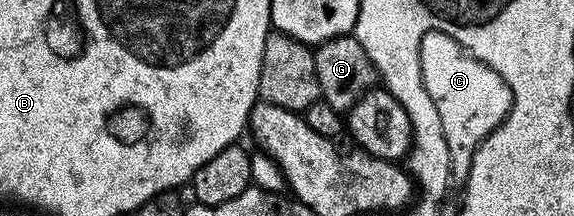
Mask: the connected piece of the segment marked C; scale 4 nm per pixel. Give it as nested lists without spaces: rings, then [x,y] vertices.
[[[431,29],[419,43],[421,64],[421,88],[428,104],[439,111],[441,139],[444,152],[449,159],[449,172],[455,178],[469,176],[475,151],[495,132],[513,106],[511,87],[489,65],[477,60],[462,49],[460,43],[443,35],[443,31]]]

